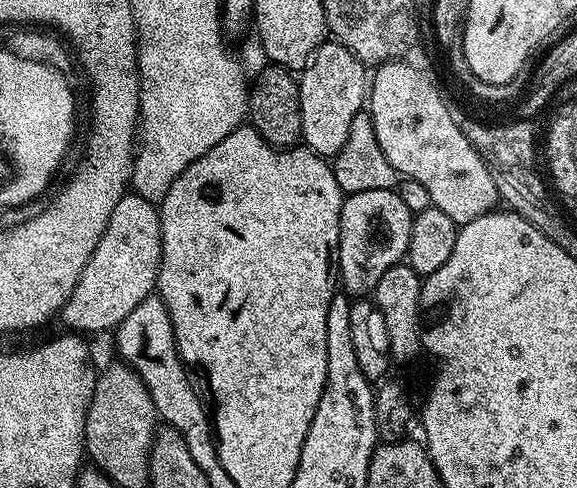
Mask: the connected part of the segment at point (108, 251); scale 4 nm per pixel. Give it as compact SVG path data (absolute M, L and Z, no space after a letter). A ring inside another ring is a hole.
M128 192L110 213L109 224L89 256L89 264L81 268L81 276L61 311L61 319L71 332L84 335L113 330L123 322L158 285L162 242L158 207L134 192Z

